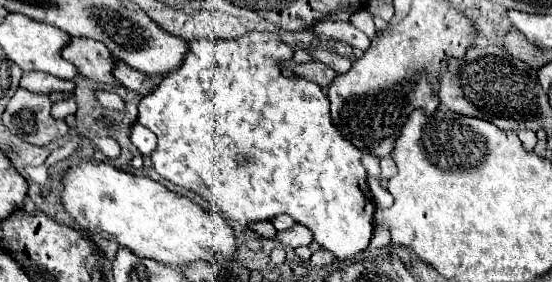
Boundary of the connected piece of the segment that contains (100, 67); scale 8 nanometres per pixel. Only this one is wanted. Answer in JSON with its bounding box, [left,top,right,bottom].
[63,38,119,86]

